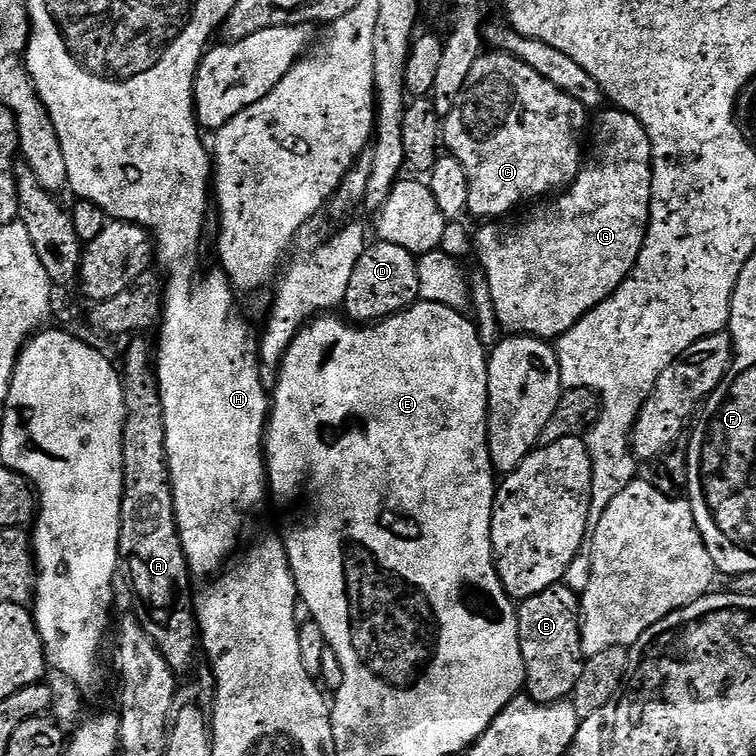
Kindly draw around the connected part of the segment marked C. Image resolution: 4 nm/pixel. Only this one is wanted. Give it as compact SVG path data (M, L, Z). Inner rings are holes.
M492 50L489 56L482 54L452 102L452 113L442 124L442 144L466 170L470 182L468 212L476 215L477 221L499 221L507 217L504 216L507 212L515 213L519 204L528 206L549 194L559 193L576 179L582 167L580 143L584 140L589 109L521 60L500 50Z

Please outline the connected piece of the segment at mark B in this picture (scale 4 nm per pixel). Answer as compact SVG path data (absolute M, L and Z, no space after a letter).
M565 586L547 588L519 605L515 631L524 663L524 687L527 699L536 704L555 704L571 697L582 671L580 617L577 593Z

